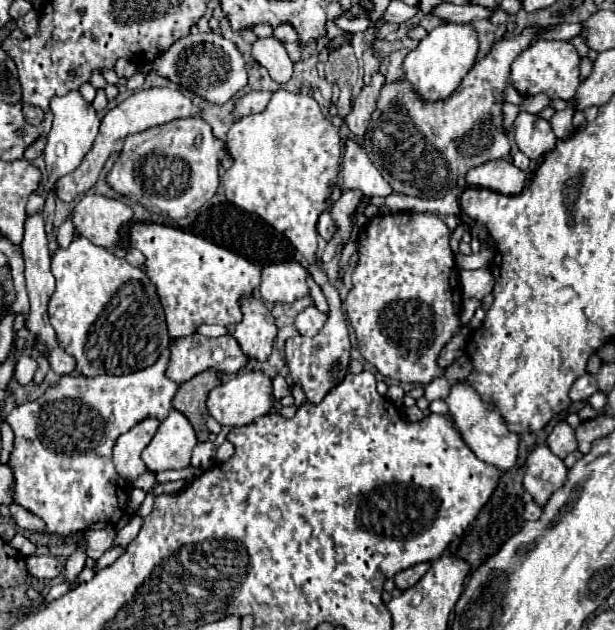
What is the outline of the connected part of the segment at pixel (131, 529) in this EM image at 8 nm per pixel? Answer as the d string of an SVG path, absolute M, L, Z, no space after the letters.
M134 515L134 517L130 519L130 523L128 523L124 529L116 531L116 537L114 537L114 547L126 547L126 545L128 545L128 543L130 543L130 541L138 535L140 527L142 527L142 517Z

